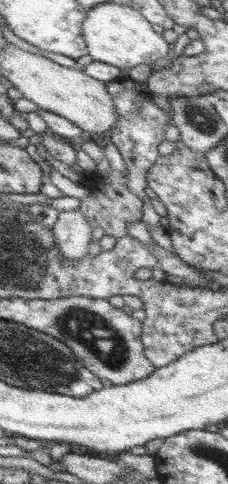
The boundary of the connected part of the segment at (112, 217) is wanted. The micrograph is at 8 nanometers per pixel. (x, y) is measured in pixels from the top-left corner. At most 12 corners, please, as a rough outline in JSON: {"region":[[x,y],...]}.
{"region":[[110,171],[108,195],[90,189],[79,210],[116,240],[142,221],[142,199]]}

